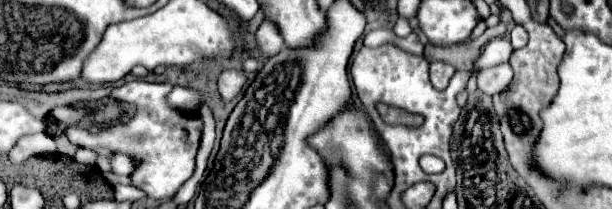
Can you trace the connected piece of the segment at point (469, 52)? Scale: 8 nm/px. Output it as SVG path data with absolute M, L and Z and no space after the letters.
M499 23L485 32L472 43L460 43L460 45L452 45L452 47L436 47L436 45L426 45L424 47L424 57L426 61L444 61L450 63L456 70L468 70L473 67L474 59L480 55L481 48L488 41L495 37L503 36L505 26Z

